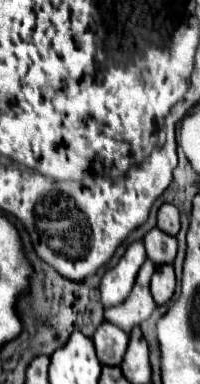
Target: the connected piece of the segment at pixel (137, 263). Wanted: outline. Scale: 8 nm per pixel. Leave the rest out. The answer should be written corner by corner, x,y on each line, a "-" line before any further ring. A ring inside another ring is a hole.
133,242
129,244
127,252
123,254
123,258
117,262
115,268
111,268
103,278
101,278
101,302
105,308
109,306
117,306
121,304
133,284
135,284
135,278
137,278
137,272
141,268
141,264
145,262
145,248
143,248
143,242

